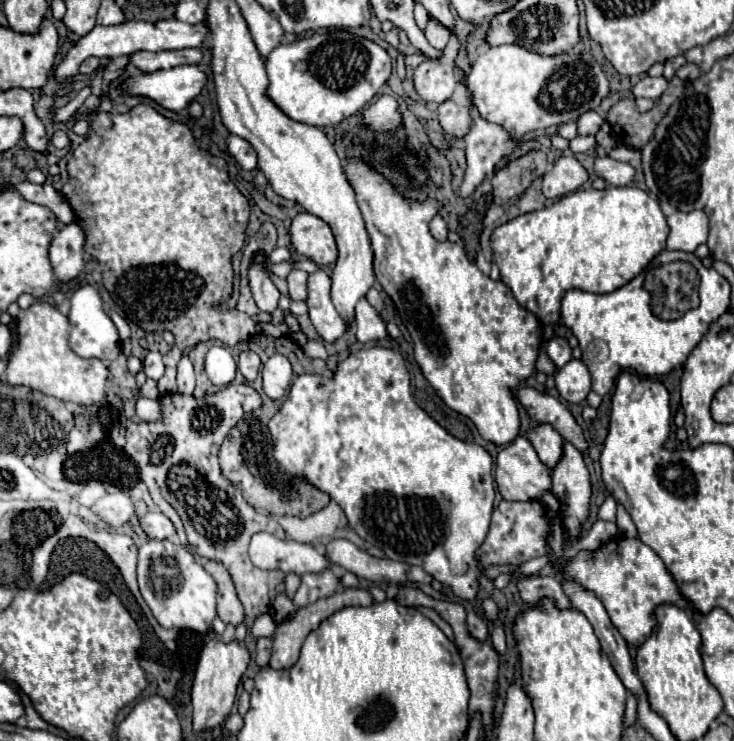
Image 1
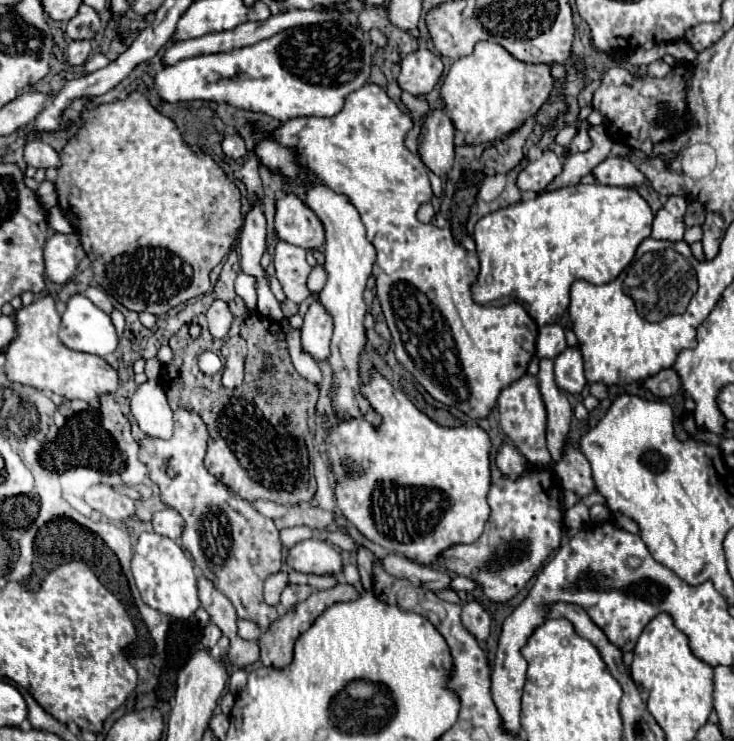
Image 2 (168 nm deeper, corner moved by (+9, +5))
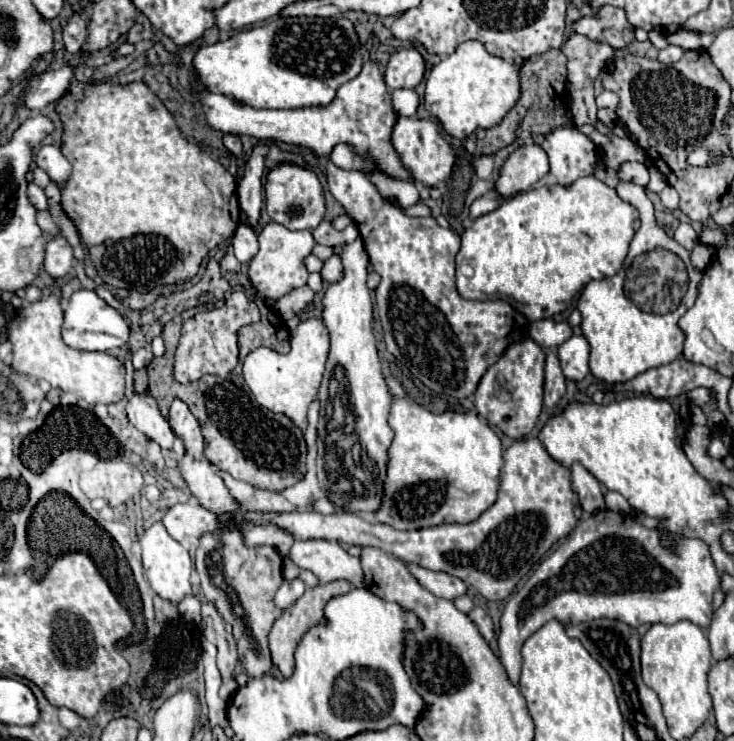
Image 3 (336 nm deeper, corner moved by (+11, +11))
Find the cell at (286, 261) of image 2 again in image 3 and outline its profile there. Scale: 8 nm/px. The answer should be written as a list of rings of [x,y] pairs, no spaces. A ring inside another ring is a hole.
[[[275,221],[261,225],[257,229],[259,235],[259,253],[255,259],[251,259],[249,263],[249,279],[253,283],[253,287],[257,289],[259,295],[263,295],[265,299],[281,299],[283,295],[291,293],[297,287],[303,287],[307,283],[309,271],[303,265],[303,257],[311,253],[311,249],[315,247],[315,239],[309,231],[291,231]]]

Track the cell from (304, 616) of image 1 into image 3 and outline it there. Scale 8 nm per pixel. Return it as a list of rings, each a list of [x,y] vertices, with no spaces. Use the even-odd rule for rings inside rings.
[[[331,581],[327,585],[317,585],[313,589],[307,589],[299,601],[285,609],[283,615],[273,623],[273,629],[269,633],[269,649],[271,649],[271,655],[273,655],[273,663],[277,665],[277,669],[281,671],[283,677],[291,677],[293,673],[293,667],[295,667],[295,659],[293,659],[293,653],[295,653],[295,647],[299,645],[301,637],[313,627],[317,625],[321,619],[323,619],[323,607],[327,605],[329,599],[337,597],[337,595],[345,595],[347,591],[351,591],[351,585],[347,581]]]

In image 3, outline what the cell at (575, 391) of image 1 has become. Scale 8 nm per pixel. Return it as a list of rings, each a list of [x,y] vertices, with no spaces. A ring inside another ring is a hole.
[[[573,335],[559,345],[559,361],[563,373],[571,381],[581,381],[589,373],[589,343],[583,335]]]

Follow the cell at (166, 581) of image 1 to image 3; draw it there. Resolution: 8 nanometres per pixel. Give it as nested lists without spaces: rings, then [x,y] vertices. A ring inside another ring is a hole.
[[[155,523],[153,527],[149,527],[143,537],[141,537],[141,547],[143,547],[143,569],[145,575],[151,583],[151,587],[155,589],[155,593],[171,603],[179,603],[185,595],[191,593],[191,571],[193,571],[193,563],[189,553],[167,533],[167,529],[163,527],[163,523]]]

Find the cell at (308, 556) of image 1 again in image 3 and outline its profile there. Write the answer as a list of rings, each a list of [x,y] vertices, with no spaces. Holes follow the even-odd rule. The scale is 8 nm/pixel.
[[[295,541],[289,549],[289,559],[301,569],[315,573],[319,583],[345,579],[353,587],[363,587],[359,557],[351,557],[337,541]]]

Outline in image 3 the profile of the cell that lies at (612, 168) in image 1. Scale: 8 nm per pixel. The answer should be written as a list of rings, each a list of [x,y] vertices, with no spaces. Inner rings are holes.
[[[625,163],[619,171],[619,177],[623,181],[633,181],[637,185],[647,185],[649,183],[649,171],[643,163]]]

